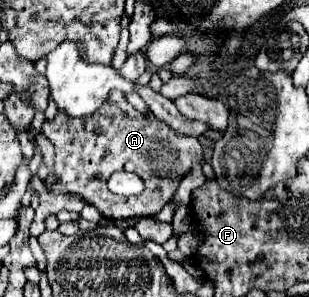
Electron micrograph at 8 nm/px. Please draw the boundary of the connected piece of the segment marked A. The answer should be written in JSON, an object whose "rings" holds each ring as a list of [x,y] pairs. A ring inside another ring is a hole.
{"rings":[[[114,90],[108,96],[108,102],[104,106],[100,106],[100,110],[96,110],[96,114],[92,114],[90,118],[68,118],[68,114],[56,114],[52,120],[46,120],[42,124],[42,132],[46,134],[46,138],[54,144],[56,150],[56,162],[54,162],[54,182],[50,192],[52,194],[74,194],[80,196],[86,204],[96,206],[96,210],[108,218],[108,220],[126,220],[132,216],[152,216],[158,214],[174,196],[176,186],[180,184],[180,180],[184,178],[184,174],[196,166],[202,164],[204,154],[202,154],[202,146],[196,138],[178,138],[174,134],[172,128],[168,128],[164,122],[156,120],[152,114],[140,114],[128,100],[124,94],[120,94],[118,90]],[[116,170],[126,170],[126,172],[136,172],[146,188],[140,196],[116,196],[108,190],[106,182],[112,176],[112,172]]]}

